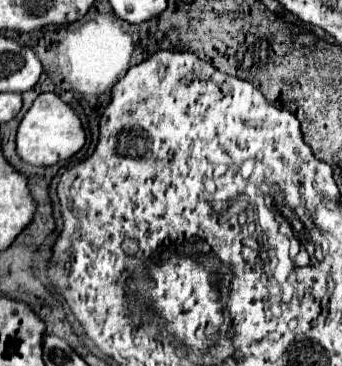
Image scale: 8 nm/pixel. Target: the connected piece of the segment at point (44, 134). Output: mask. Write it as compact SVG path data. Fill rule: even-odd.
M41 93L27 111L27 115L23 117L17 131L17 155L23 161L39 167L55 165L57 161L73 157L83 145L85 131L77 113L73 111L73 107L63 103L55 93Z

